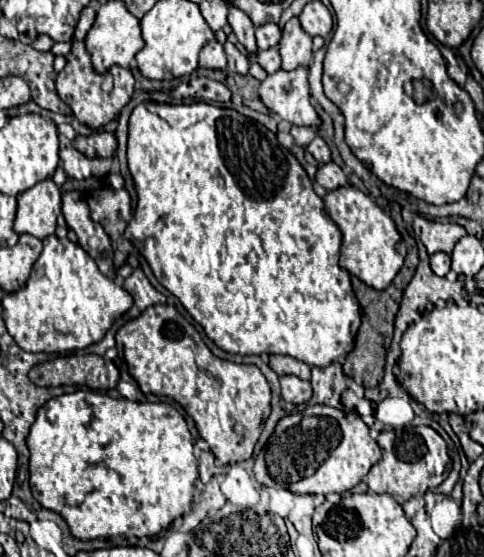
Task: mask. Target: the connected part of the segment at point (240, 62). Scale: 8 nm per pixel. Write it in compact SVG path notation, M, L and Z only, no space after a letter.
M229 41L223 47L225 47L225 53L227 53L227 69L229 69L229 73L247 75L247 71L249 71L249 59L247 59L247 55L239 53L237 47L233 43L229 43Z

